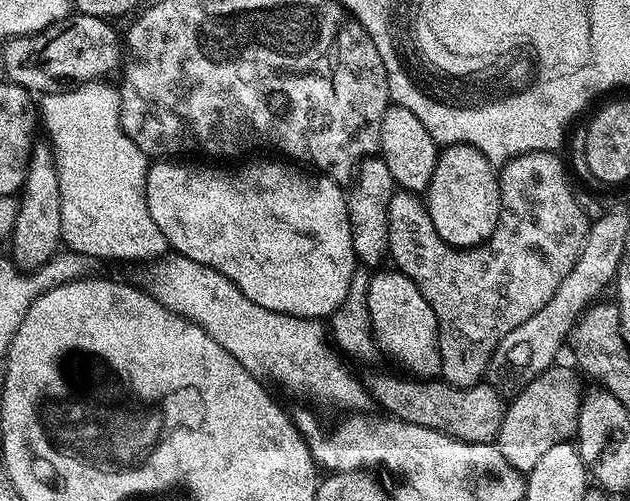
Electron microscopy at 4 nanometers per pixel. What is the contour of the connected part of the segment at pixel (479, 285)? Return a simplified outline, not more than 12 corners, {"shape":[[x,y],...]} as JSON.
{"shape":[[553,152],[507,172],[505,218],[444,242],[416,193],[387,250],[433,306],[439,371],[480,383],[585,246],[589,216]]}

